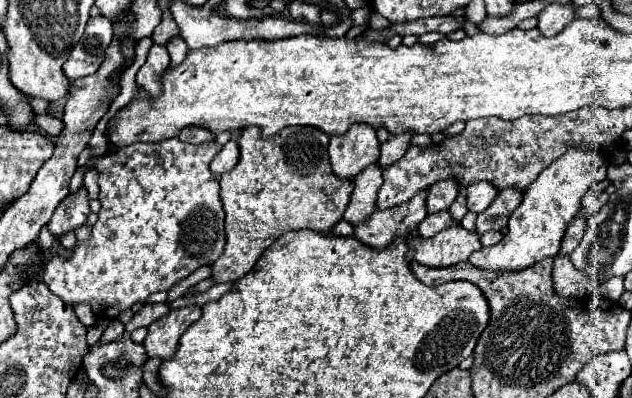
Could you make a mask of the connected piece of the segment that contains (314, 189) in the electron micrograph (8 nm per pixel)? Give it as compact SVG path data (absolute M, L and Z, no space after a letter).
M246 126L238 130L240 160L230 174L220 178L220 198L226 212L226 248L224 254L212 264L212 278L216 282L234 282L252 270L262 252L284 232L310 228L318 232L330 232L332 226L342 220L344 208L350 202L354 190L350 180L342 180L334 174L328 160L328 140L330 136L312 126L290 126L272 138L262 138L258 126Z

